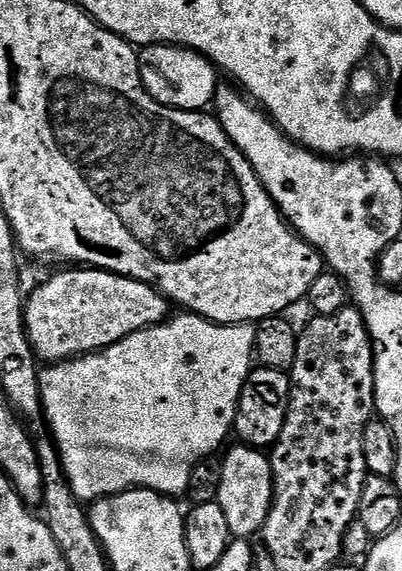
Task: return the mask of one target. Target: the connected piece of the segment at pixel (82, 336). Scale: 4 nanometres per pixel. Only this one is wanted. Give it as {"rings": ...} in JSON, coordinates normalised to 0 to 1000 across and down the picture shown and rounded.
{"rings":[[[179,469],[134,480],[62,524],[65,585],[107,636],[159,634],[289,602],[321,585],[393,571],[428,550],[413,517],[366,494],[241,469]]]}

